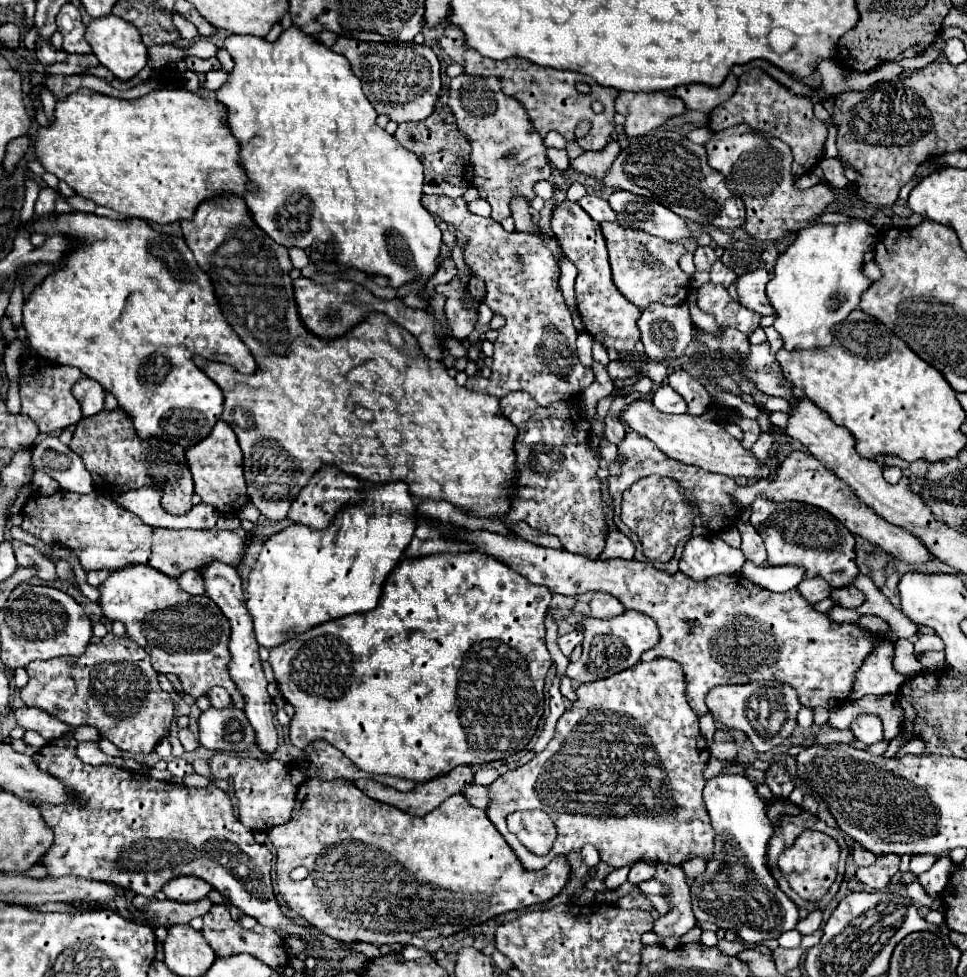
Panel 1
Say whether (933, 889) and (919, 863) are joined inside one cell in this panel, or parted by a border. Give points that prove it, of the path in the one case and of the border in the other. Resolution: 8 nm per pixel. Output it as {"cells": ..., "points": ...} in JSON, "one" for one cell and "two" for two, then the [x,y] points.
{"cells":"two","points":[[917,877],[921,875],[921,873],[928,871],[937,862],[938,856]]}

